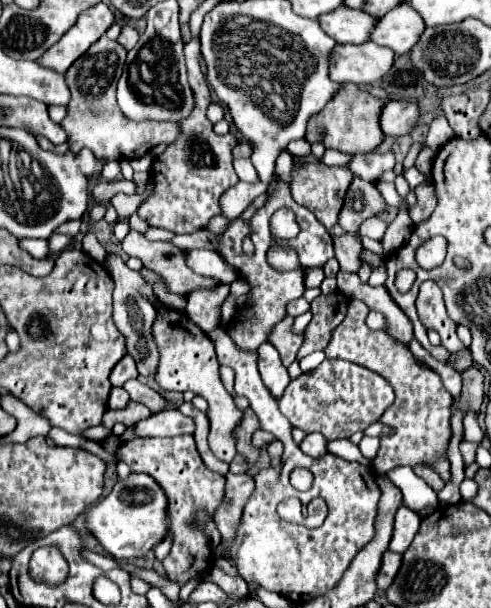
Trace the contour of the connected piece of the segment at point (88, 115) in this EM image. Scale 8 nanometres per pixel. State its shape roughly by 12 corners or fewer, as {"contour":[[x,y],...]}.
{"contour":[[101,36],[65,80],[73,154],[133,160],[169,144],[173,122],[117,108],[125,48]]}

